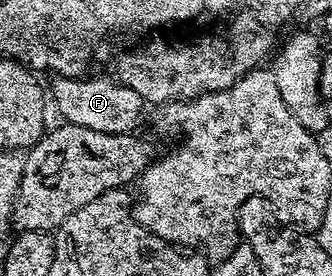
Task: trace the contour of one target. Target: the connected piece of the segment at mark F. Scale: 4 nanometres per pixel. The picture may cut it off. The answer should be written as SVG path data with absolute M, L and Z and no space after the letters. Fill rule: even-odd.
M56 77L53 78L50 95L56 98L56 107L64 114L63 118L74 125L82 125L86 129L94 129L98 133L110 133L111 135L126 135L135 132L140 123L140 114L146 108L146 101L138 93L134 93L128 87L121 87L115 78L88 79L89 77Z

